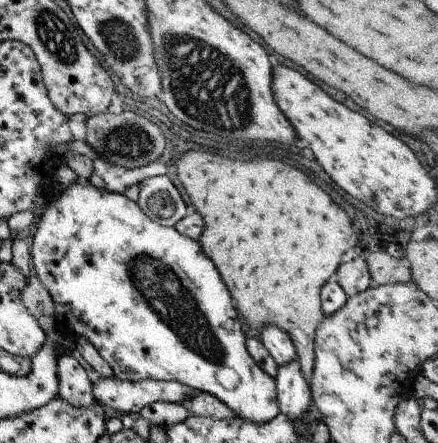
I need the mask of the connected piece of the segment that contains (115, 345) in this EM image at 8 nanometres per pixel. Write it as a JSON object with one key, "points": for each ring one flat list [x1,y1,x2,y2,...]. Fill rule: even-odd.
{"points":[[77,180,74,184,65,186,58,194,58,198,52,201,46,201,42,207,44,212,40,220,35,219,37,226,32,234,32,244,30,244,30,258,34,266,34,272,40,283,47,288,54,306,54,316,56,323,63,324,70,332,73,338,83,338,94,346,98,355,112,368,113,377,122,381,136,381,143,379,153,379,158,381,176,381,184,384,186,387,206,392,220,400,234,416,241,421,251,424,265,424,273,420,279,413,279,407,276,399,275,379,270,378,266,372,254,363,245,348,245,336,242,333,242,326,238,321,237,312,226,286,222,284,216,268,212,262,202,254,200,244,190,240,186,236,179,234,173,227,166,227,160,223,154,223,154,220,147,218,140,208,128,200,124,194,104,192,86,182]]}

